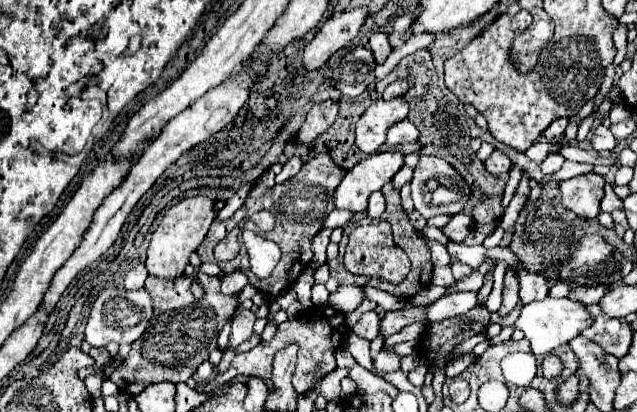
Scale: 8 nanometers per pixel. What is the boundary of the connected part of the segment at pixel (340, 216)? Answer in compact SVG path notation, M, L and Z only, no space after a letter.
M333 209L325 223L323 223L323 229L337 229L337 227L345 227L349 221L351 221L353 213L351 211L343 211L343 209Z

